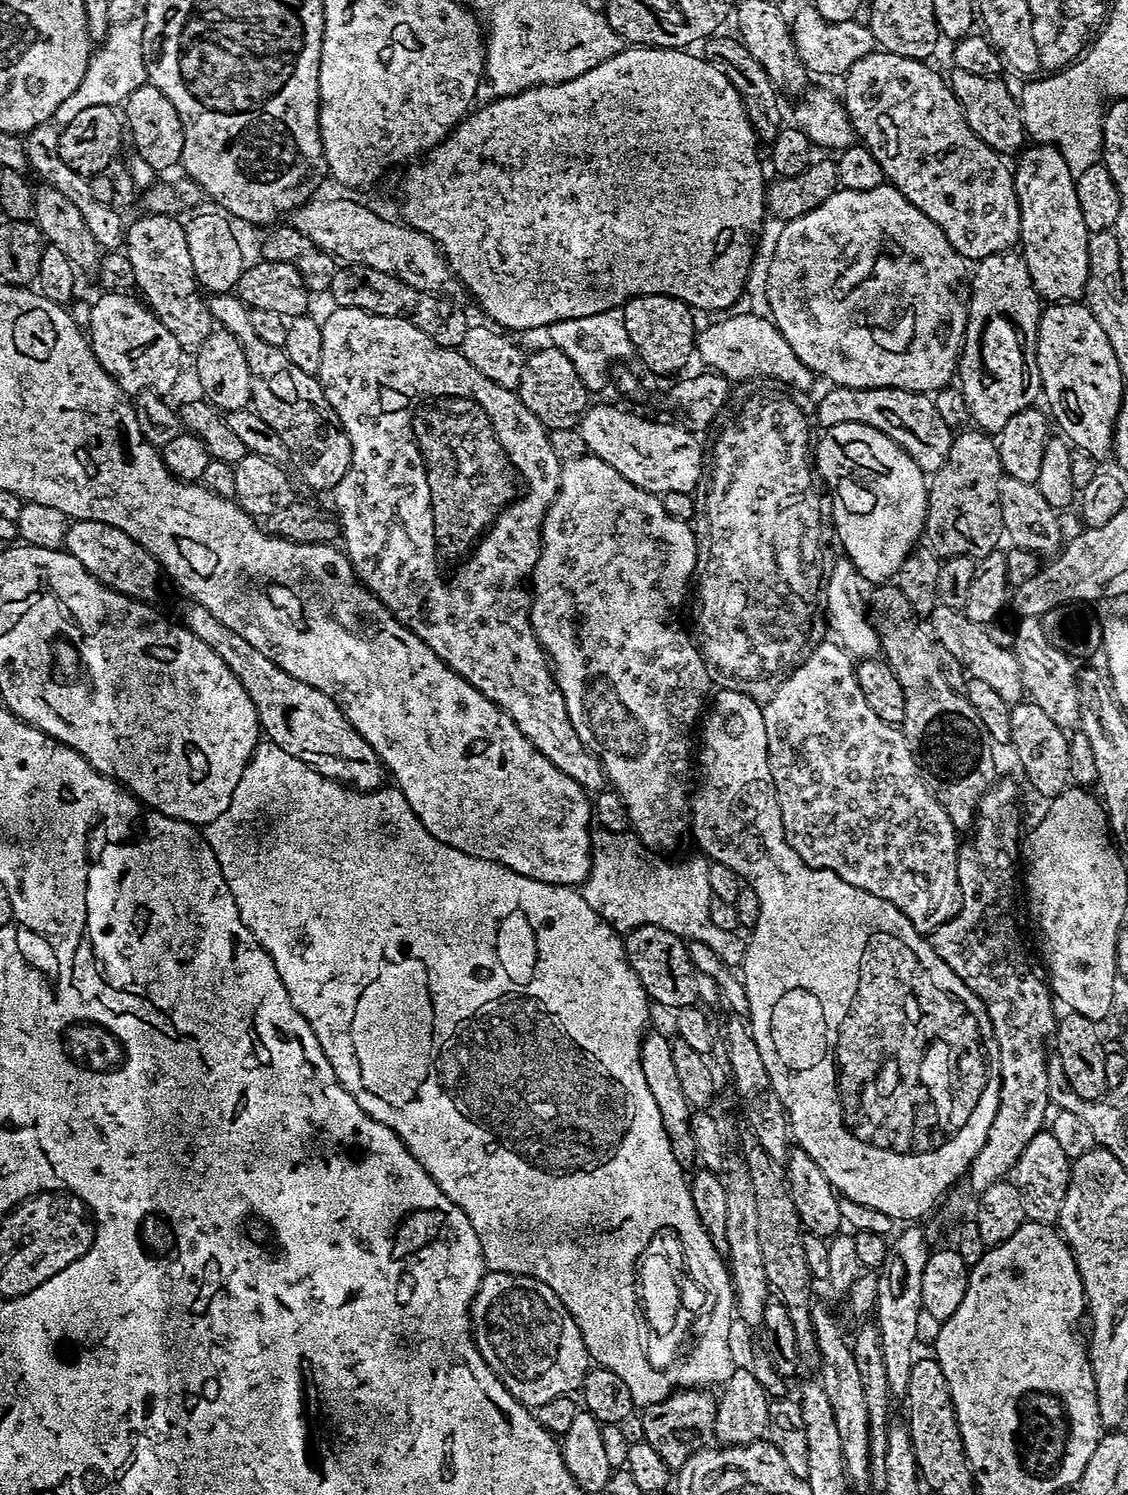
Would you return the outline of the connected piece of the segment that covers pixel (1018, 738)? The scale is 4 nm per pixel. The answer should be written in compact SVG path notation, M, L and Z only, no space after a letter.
M1031 702L1011 705L1010 734L1010 748L1016 751L1016 760L1020 763L1020 768L1038 795L1055 798L1069 787L1069 733L1055 725L1053 719L1041 707Z

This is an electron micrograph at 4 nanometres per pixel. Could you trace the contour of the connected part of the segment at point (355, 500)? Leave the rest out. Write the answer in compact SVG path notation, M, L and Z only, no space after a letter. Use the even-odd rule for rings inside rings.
M333 307L331 311L328 317L323 317L320 326L322 366L318 379L330 406L338 414L340 424L346 430L352 447L350 470L346 470L346 478L342 478L342 482L338 482L338 486L330 492L330 496L336 499L334 512L340 521L340 536L342 541L344 540L342 548L348 561L356 569L360 581L388 607L390 614L403 628L410 629L415 636L422 638L422 642L426 642L426 646L430 646L430 650L434 650L434 654L438 654L442 662L446 662L459 676L466 678L466 682L470 682L482 694L486 694L490 702L494 702L502 711L510 714L518 730L522 730L522 734L526 734L530 743L542 755L550 758L550 762L554 762L554 766L558 766L562 774L574 778L574 782L578 782L578 786L582 786L589 794L607 789L608 776L604 773L602 762L584 745L582 738L578 738L578 733L570 722L570 714L566 714L566 702L562 698L562 690L556 684L548 653L534 634L528 617L532 605L528 583L540 557L540 531L544 525L544 516L560 489L562 460L550 444L549 430L542 422L538 422L538 418L534 418L534 414L530 414L530 410L526 410L526 406L513 389L498 386L498 382L490 382L486 374L478 374L478 370L474 370L470 362L466 362L463 352L438 346L425 332L418 330L418 326L414 326L404 317L379 316L357 308ZM434 462L464 462L464 466L460 468L464 470L460 472L460 476L464 476L464 486L456 484L456 476L448 478L446 472L440 472L440 468L436 468Z

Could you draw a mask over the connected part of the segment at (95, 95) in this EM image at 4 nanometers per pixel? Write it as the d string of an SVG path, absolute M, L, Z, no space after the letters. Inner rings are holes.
M136 15L130 22L113 24L106 38L99 41L91 49L86 74L82 74L82 82L78 82L78 90L58 106L54 117L57 125L69 124L74 117L89 106L120 106L128 99L138 86L148 83L146 62L142 54L142 34L144 33L144 17Z

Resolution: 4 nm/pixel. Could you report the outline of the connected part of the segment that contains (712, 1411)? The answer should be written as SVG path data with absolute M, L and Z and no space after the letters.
M703 1387L680 1388L669 1394L662 1402L649 1404L642 1412L644 1440L662 1454L662 1460L670 1470L678 1470L692 1456L697 1448L716 1426L717 1397Z

